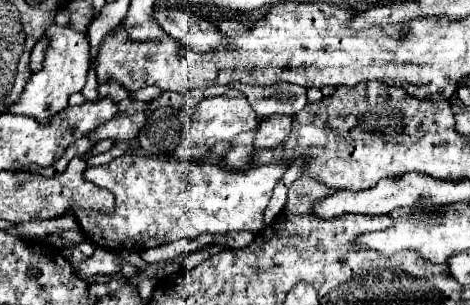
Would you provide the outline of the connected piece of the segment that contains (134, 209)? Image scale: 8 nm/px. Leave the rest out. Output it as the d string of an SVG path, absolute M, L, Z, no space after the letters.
M126 154L112 162L84 170L84 178L114 194L114 212L74 210L84 238L104 250L144 252L182 238L200 234L228 234L236 230L262 232L264 210L272 188L282 180L288 164L266 164L248 170L224 170L214 164L192 164L180 160L158 160Z

